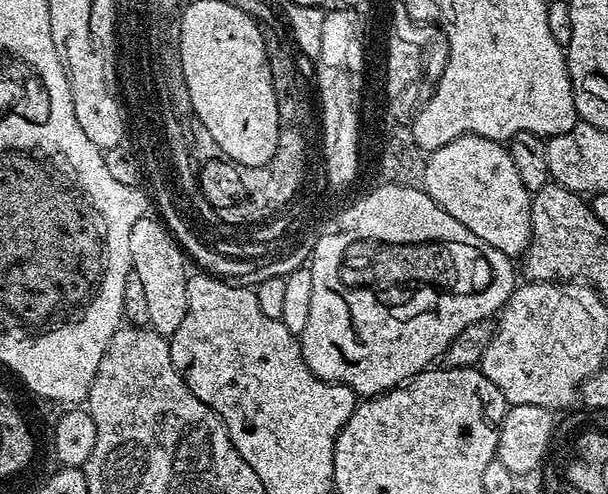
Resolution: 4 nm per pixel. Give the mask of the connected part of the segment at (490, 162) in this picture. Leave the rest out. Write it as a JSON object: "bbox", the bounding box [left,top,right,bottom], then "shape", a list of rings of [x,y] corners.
{"bbox":[422,135,532,259],"shape":[[[469,135],[438,147],[427,154],[422,188],[429,197],[434,199],[434,203],[438,203],[450,216],[458,219],[462,227],[478,235],[478,239],[482,239],[489,250],[513,259],[519,258],[528,250],[532,234],[530,223],[532,194],[526,187],[522,187],[522,178],[519,177],[518,170],[515,169],[507,148],[503,144],[492,147],[490,142],[490,149],[488,149],[488,145],[484,145],[484,137]]]}

